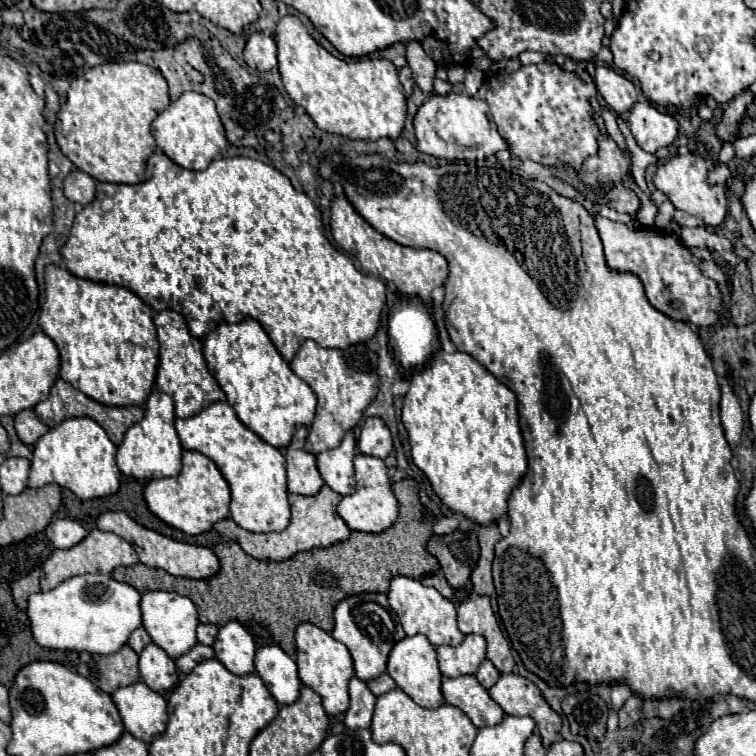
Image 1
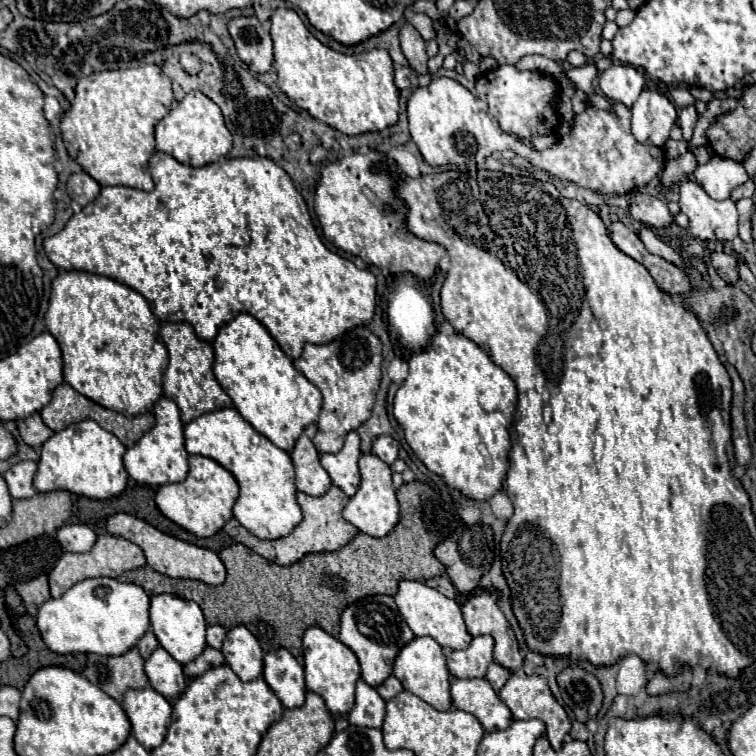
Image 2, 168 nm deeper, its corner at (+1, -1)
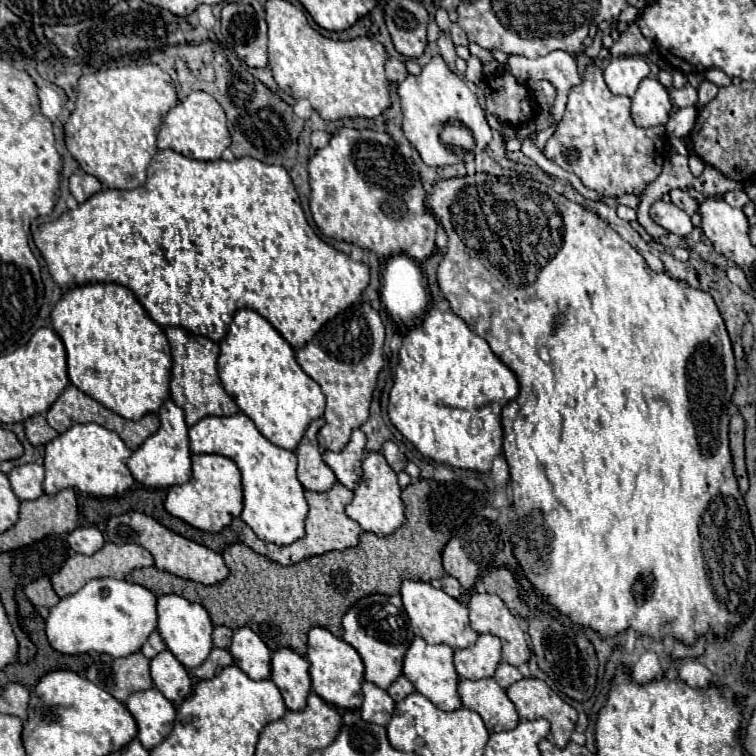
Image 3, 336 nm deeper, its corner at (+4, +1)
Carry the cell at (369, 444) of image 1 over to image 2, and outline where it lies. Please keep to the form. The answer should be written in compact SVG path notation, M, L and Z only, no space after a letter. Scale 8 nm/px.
M380 436L374 446L372 446L372 452L384 460L386 464L394 464L394 460L398 458L398 444L390 438L390 436Z

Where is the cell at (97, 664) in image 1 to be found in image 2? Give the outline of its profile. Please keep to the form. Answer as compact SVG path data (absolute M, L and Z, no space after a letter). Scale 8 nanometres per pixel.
M136 648L128 650L122 656L88 654L84 676L118 702L124 698L124 692L130 688L134 690L148 688L144 658Z

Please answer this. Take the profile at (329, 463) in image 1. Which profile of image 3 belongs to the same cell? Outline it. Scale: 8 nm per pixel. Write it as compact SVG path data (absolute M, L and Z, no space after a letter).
M353 430L351 440L341 452L323 452L325 464L335 472L337 480L353 490L361 482L361 460L365 454L365 434L361 430Z

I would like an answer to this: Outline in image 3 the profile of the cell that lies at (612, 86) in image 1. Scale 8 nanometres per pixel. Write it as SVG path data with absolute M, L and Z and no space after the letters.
M619 56L613 58L605 68L605 84L613 94L633 96L639 82L649 74L649 66L641 56Z

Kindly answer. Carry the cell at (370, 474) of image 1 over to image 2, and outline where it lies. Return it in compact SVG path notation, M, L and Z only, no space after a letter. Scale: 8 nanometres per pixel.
M362 454L358 464L360 464L360 474L362 474L360 488L350 498L342 514L360 532L374 536L374 538L382 538L398 524L398 500L396 500L396 490L392 486L392 470L376 454Z

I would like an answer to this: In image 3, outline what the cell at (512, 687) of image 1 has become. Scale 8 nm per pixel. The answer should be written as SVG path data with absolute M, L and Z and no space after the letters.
M523 678L509 686L507 690L509 700L515 704L515 710L525 720L537 720L545 718L551 722L551 740L557 748L565 748L569 742L577 712L563 702L543 680L539 678Z

